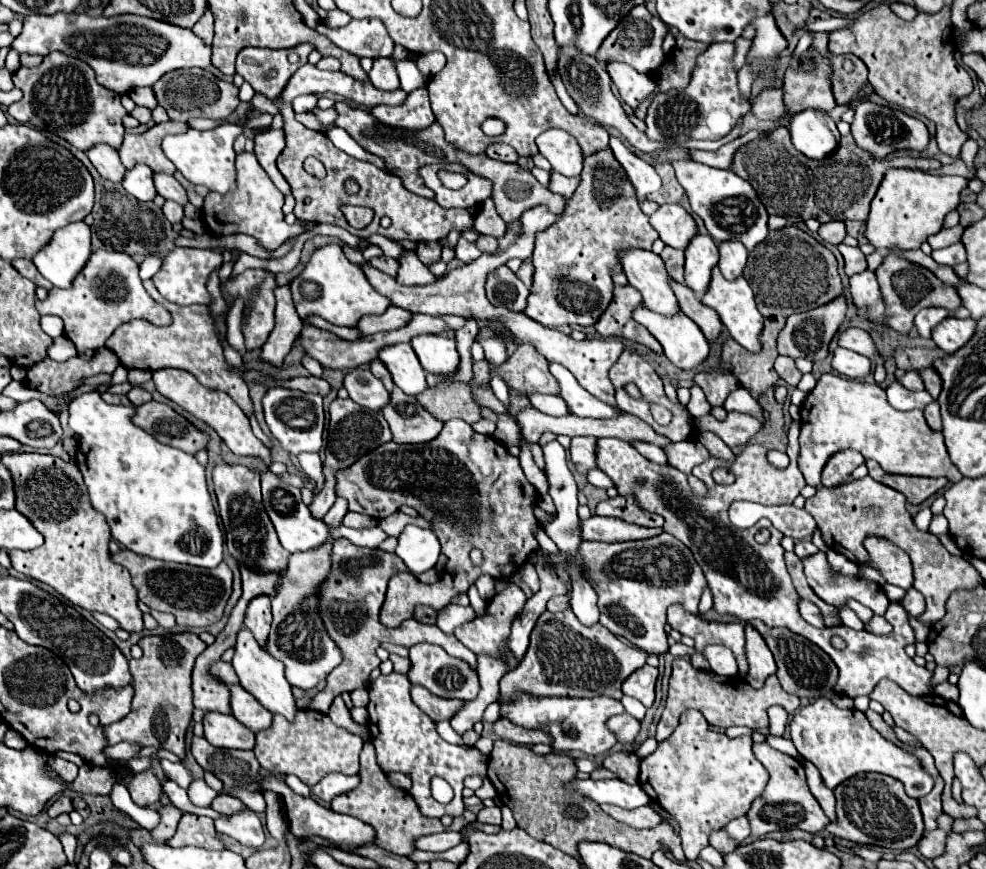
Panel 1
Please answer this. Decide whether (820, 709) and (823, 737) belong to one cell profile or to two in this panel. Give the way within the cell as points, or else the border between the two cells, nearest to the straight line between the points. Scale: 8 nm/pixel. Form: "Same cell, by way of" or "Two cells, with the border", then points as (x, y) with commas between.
Same cell, by way of (825, 724)

